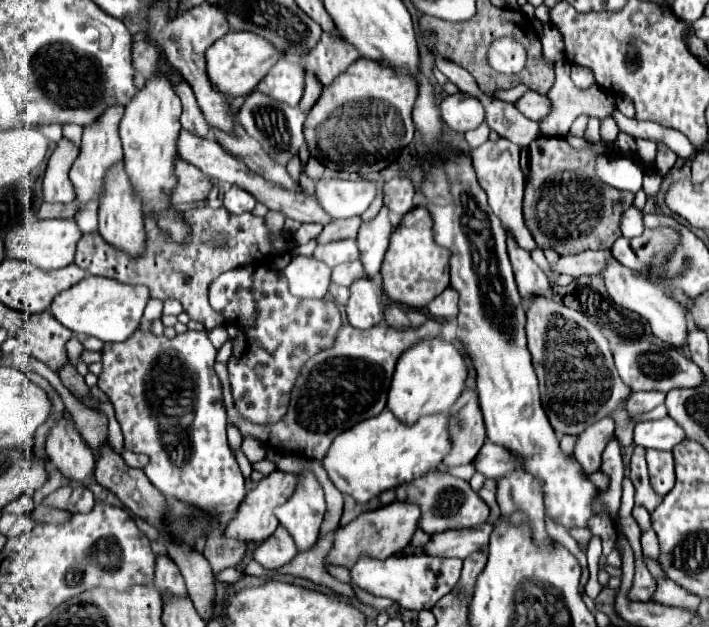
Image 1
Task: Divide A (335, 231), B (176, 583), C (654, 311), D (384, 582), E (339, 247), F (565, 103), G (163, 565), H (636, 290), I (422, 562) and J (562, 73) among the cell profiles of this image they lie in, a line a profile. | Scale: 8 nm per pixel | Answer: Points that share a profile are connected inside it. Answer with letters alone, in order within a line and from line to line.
A
B G
C H
D I
E
F J

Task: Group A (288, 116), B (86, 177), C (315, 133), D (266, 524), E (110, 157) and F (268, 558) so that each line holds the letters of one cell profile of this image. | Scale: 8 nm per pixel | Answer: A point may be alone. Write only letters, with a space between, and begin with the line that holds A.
A
B E
C
D
F

